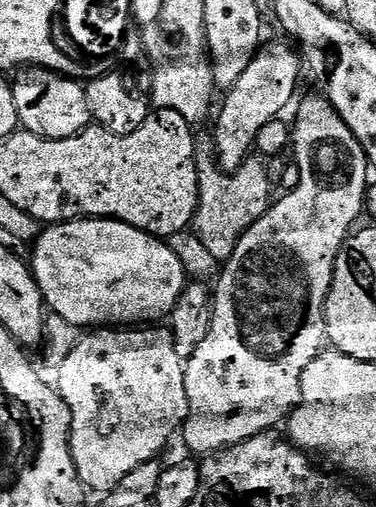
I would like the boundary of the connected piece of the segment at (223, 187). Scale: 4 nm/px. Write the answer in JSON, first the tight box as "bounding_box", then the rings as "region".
{"bounding_box":[194,148,274,263],"region":[[[197,148],[196,151],[196,170],[200,178],[198,179],[198,191],[200,198],[198,199],[198,207],[196,208],[196,219],[194,222],[194,232],[196,237],[201,241],[203,247],[214,255],[219,263],[228,261],[232,257],[232,253],[236,249],[236,244],[242,239],[242,235],[247,231],[253,223],[260,218],[260,214],[269,208],[270,200],[268,196],[272,193],[272,185],[274,189],[274,181],[268,178],[268,169],[262,162],[257,159],[249,159],[245,161],[244,166],[237,173],[227,174],[223,169],[219,168],[214,160],[214,153],[211,148]]]}

